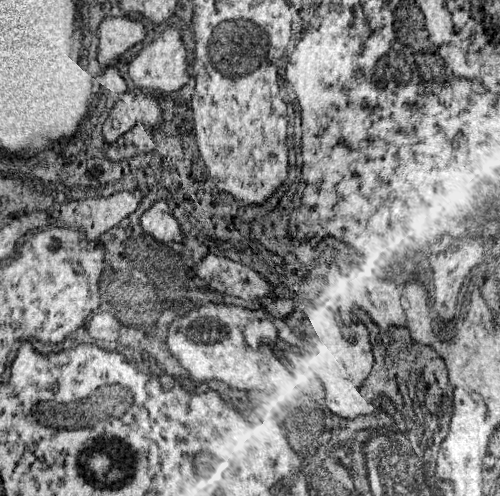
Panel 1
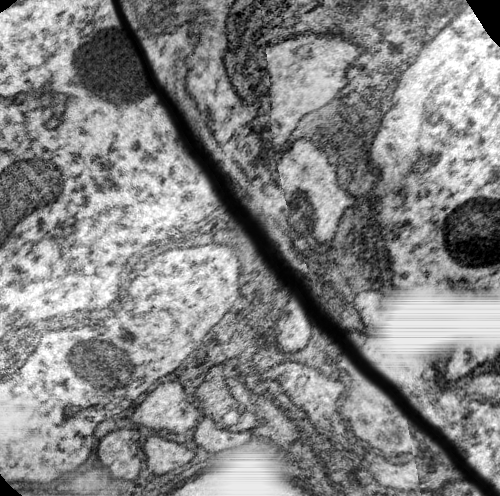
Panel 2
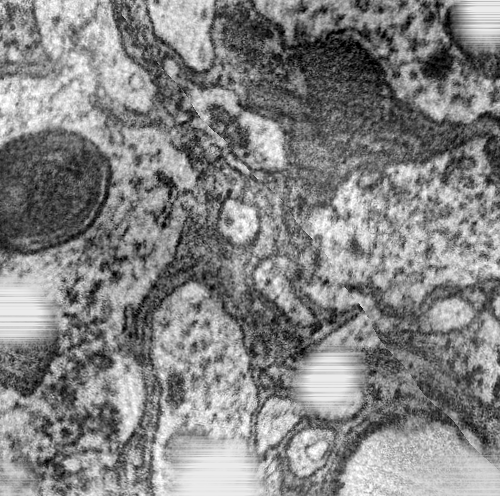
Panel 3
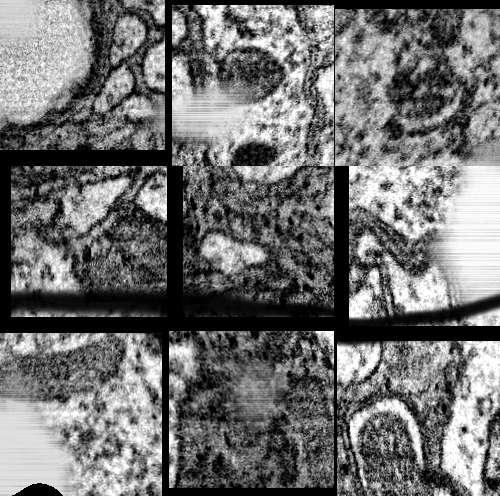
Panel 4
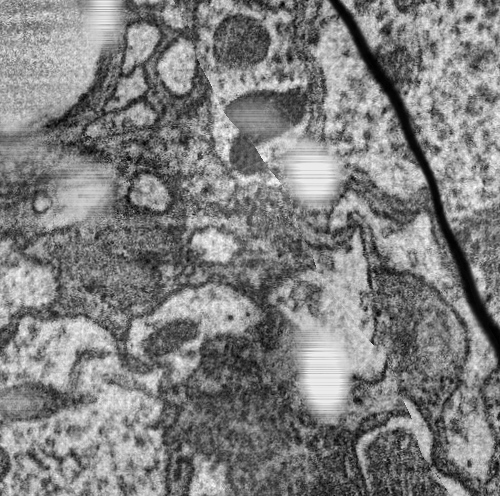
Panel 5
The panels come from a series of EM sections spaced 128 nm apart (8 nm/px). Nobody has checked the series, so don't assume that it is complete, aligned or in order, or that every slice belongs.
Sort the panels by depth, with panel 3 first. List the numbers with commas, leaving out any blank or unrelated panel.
3, 2, 1, 4, 5

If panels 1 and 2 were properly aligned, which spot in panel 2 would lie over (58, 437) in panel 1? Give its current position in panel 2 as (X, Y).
(481, 289)

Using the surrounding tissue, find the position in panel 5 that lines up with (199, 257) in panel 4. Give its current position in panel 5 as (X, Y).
(203, 255)

